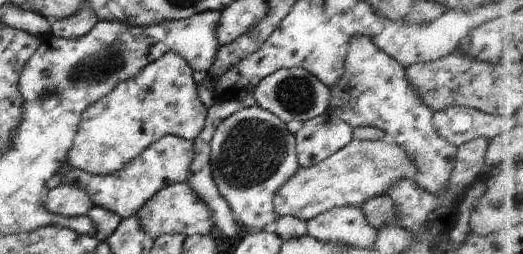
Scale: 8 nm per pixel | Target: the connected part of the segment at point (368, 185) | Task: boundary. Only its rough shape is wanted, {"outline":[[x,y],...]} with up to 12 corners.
{"outline":[[353,139],[300,167],[276,193],[278,216],[307,222],[362,207],[418,165],[385,139]]}

